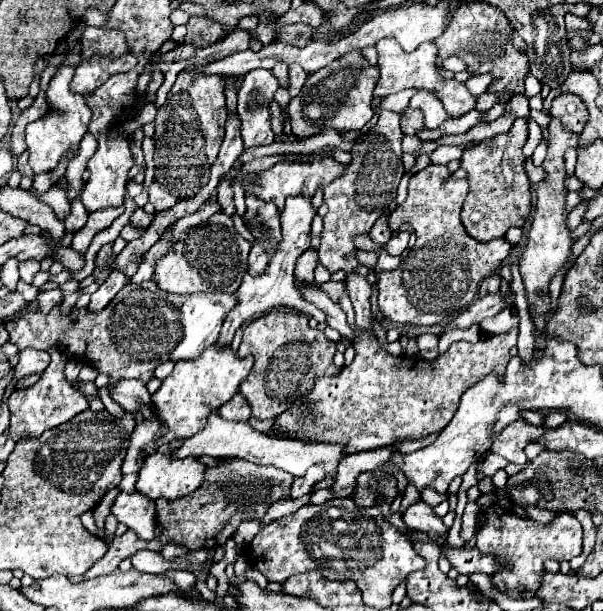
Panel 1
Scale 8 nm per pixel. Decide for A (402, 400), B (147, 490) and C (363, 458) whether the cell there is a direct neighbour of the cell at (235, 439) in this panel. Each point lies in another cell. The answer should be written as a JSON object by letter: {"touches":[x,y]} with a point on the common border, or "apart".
{"A":{"touches":[328,443]},"B":{"touches":[184,457]},"C":{"touches":[338,464]}}

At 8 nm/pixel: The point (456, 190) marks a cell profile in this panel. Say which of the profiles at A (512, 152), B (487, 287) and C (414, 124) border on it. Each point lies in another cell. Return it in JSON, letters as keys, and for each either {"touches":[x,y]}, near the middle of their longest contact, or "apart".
{"A":{"touches":[465,227]},"B":{"touches":[482,280]},"C":"apart"}

